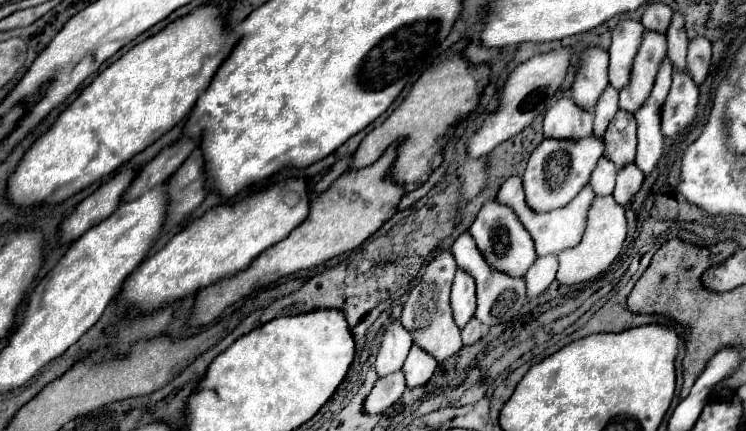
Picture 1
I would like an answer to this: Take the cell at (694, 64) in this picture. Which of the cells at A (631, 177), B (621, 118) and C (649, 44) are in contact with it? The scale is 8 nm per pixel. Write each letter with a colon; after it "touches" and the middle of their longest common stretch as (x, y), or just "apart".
A: apart
B: apart
C: apart

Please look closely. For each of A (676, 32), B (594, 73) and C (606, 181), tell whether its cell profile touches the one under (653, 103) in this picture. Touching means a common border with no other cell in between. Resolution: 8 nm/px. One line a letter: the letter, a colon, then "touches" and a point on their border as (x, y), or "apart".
A: touches (670, 62)
B: apart
C: apart

